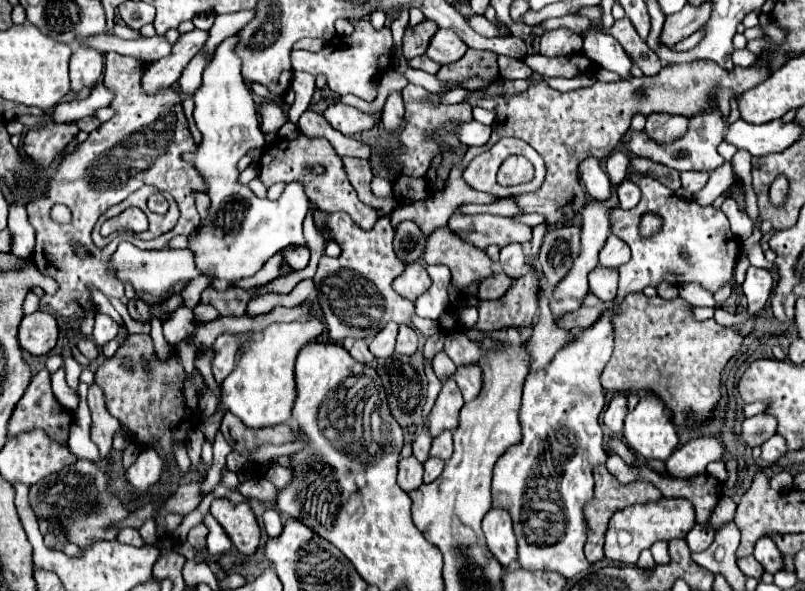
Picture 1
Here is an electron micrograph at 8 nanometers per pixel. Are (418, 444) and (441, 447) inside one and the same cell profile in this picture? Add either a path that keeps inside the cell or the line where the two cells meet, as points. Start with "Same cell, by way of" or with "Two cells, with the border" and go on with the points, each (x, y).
Two cells, with the border (430, 458), (429, 451), (431, 450), (434, 438)

